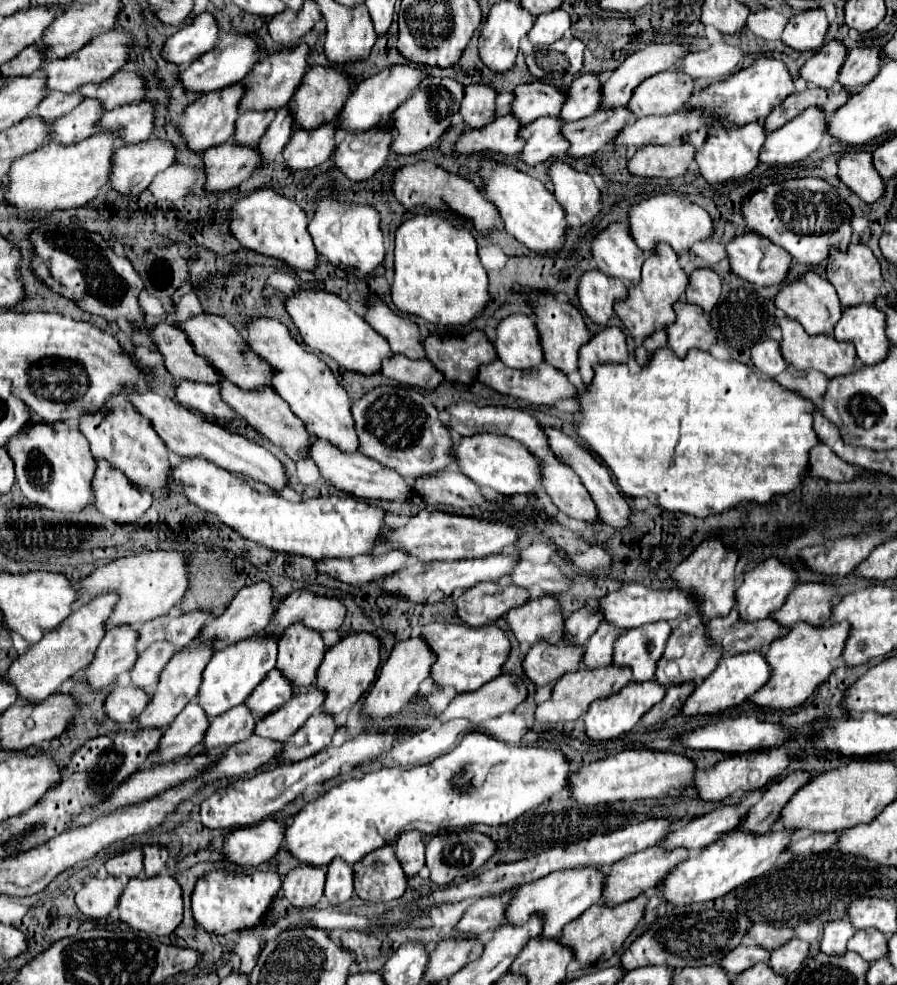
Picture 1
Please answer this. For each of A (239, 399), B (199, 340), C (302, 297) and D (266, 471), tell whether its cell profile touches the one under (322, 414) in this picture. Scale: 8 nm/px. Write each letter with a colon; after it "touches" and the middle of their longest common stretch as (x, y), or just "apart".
A: touches (290, 409)
B: touches (257, 355)
C: touches (312, 351)
D: apart

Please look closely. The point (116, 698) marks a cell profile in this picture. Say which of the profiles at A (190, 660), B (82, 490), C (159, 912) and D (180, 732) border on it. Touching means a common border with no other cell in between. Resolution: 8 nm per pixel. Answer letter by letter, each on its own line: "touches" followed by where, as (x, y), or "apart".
A: touches (146, 706)
B: apart
C: apart
D: apart

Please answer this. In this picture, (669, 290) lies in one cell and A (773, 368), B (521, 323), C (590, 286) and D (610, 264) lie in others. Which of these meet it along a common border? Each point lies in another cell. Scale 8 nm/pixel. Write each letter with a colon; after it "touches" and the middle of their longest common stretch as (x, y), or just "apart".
A: apart
B: apart
C: touches (620, 299)
D: touches (641, 271)

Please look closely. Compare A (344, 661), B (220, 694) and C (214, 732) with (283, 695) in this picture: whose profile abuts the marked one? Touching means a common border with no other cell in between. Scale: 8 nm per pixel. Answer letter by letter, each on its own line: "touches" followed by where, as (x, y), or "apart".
A: apart
B: touches (258, 684)
C: touches (250, 709)

